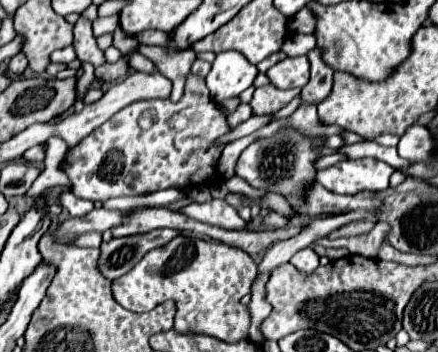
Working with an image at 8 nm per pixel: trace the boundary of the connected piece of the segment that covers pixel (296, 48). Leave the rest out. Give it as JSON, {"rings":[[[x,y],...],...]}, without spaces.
{"rings":[[[294,35],[294,37],[288,37],[288,41],[284,41],[282,53],[286,53],[286,57],[298,57],[312,51],[314,45],[316,45],[314,35]]]}

